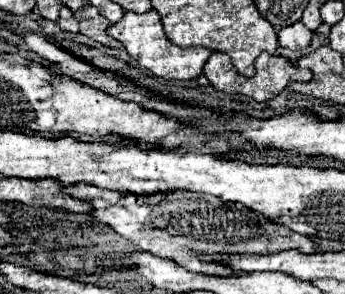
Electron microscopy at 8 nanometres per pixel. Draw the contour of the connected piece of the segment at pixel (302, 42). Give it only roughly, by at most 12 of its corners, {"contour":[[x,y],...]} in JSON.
{"contour":[[298,21],[278,31],[282,47],[306,49],[312,31]]}

